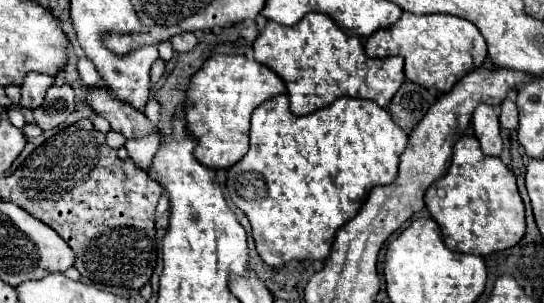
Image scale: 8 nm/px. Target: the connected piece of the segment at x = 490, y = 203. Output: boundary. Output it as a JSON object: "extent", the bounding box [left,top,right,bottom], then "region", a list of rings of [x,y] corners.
{"extent":[425,136,525,256],"region":[[[475,136],[457,140],[447,174],[425,192],[425,206],[441,226],[445,244],[455,252],[487,256],[515,246],[525,234],[525,208],[515,174],[499,158],[483,154]]]}

